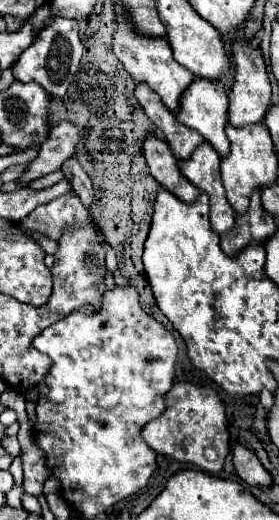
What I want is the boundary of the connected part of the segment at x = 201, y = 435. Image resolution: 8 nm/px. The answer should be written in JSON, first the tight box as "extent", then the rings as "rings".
{"extent":[143,383,229,473],"rings":[[[177,383],[167,393],[167,409],[159,419],[145,425],[143,437],[157,451],[181,463],[195,463],[203,471],[217,473],[223,469],[223,461],[229,453],[229,431],[225,405],[217,391],[193,383]]]}

